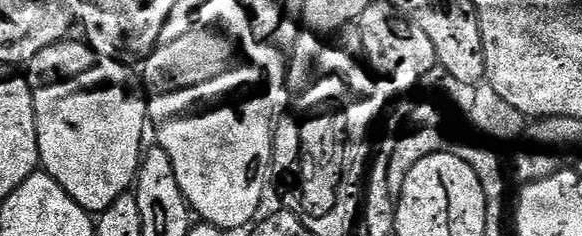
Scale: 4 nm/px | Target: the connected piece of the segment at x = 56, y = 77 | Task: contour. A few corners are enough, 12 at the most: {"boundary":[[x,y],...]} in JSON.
{"boundary":[[82,40],[29,62],[39,160],[98,215],[136,184],[147,99]]}

